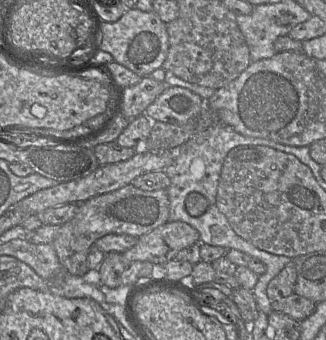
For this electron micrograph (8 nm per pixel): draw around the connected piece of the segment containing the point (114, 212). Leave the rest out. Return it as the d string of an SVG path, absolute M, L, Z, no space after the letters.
M128 184L79 204L74 217L60 226L52 245L68 273L83 276L89 270L87 255L96 240L107 234L145 235L169 220L169 209L167 190L144 191Z

